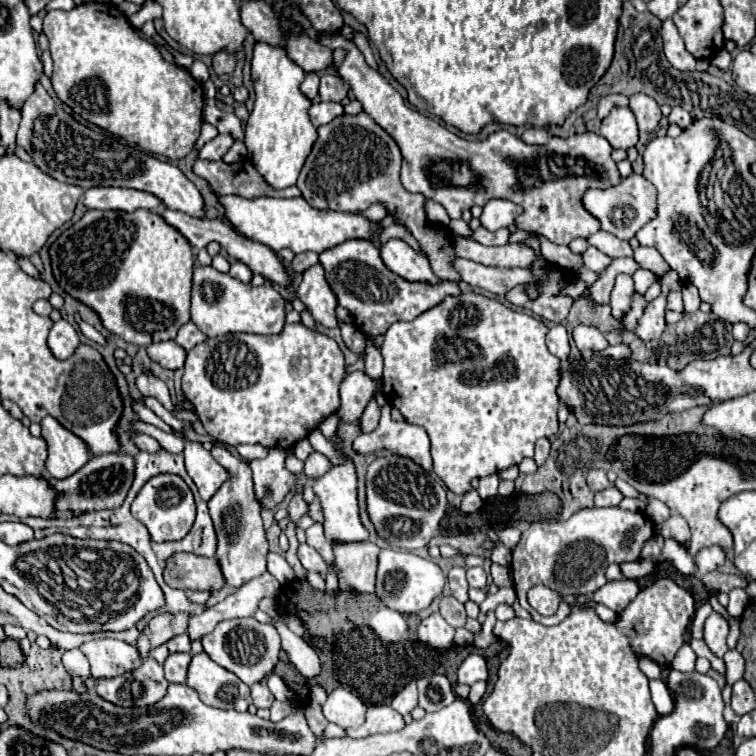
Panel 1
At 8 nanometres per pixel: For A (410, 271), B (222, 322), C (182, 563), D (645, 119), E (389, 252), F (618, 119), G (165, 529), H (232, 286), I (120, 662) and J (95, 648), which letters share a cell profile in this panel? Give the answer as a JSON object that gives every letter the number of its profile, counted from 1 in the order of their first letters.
{"A":1,"B":2,"C":3,"D":4,"E":1,"F":5,"G":6,"H":2,"I":7,"J":7}

